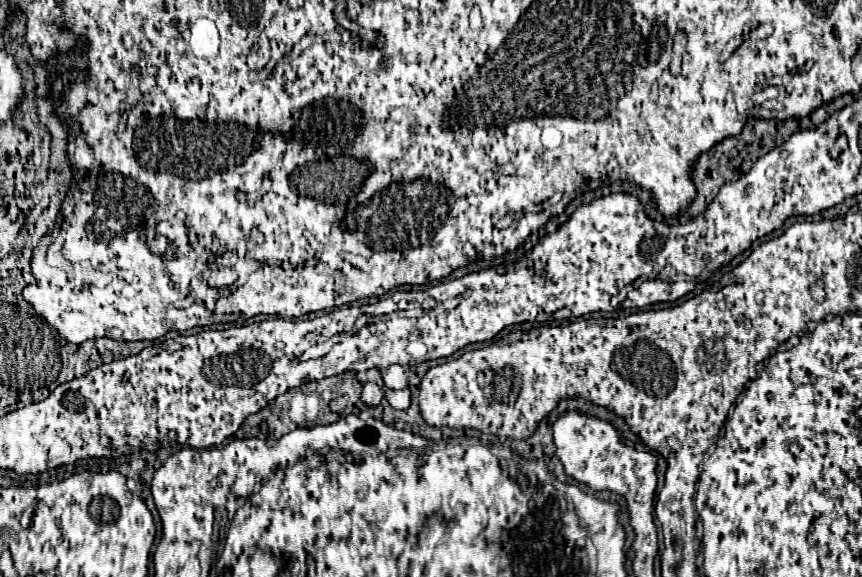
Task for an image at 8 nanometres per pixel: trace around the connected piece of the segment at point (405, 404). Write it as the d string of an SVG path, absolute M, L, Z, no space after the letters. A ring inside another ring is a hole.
M410 389L402 391L386 391L386 399L394 409L408 409L410 407Z

